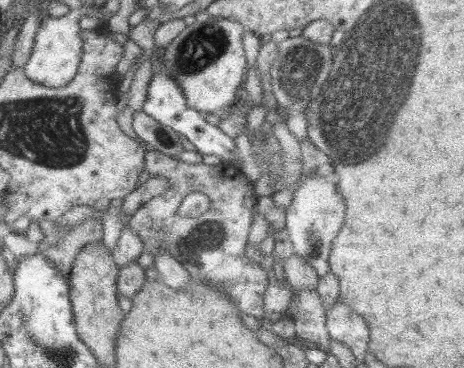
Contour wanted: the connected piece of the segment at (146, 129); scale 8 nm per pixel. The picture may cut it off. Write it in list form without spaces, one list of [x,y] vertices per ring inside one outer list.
[[[142,110],[133,115],[132,126],[142,142],[149,144],[157,152],[175,156],[185,150],[179,141],[179,133],[162,122],[157,122]]]

